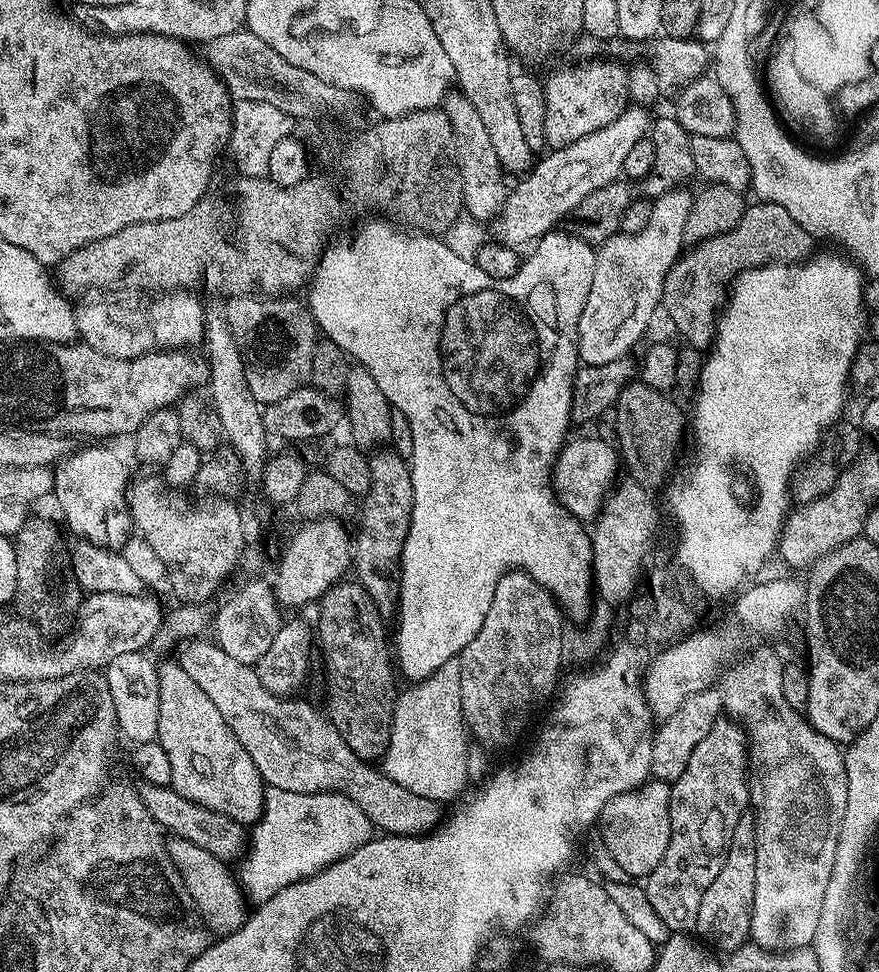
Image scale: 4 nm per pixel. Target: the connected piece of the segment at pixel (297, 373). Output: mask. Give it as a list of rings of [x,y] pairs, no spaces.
[[[236,294],[231,298],[233,300],[228,308],[223,309],[223,314],[240,351],[250,394],[254,394],[254,398],[263,406],[278,402],[278,398],[286,398],[286,394],[294,394],[294,390],[305,387],[312,378],[314,350],[318,343],[316,321],[307,303],[300,298],[269,298],[264,294]]]

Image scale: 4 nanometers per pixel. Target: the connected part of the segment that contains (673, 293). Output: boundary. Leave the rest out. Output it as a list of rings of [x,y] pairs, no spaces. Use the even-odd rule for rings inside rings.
[[[774,202],[755,203],[745,207],[738,226],[691,245],[665,274],[663,311],[668,311],[673,326],[696,348],[707,349],[713,343],[718,313],[725,307],[728,293],[740,273],[769,261],[803,262],[813,255],[813,233],[790,218],[790,210]]]

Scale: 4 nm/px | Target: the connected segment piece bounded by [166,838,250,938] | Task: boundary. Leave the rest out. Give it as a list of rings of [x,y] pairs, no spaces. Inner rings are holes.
[[[172,838],[167,841],[166,847],[174,866],[180,871],[182,882],[192,899],[192,906],[200,913],[204,927],[209,933],[223,938],[229,936],[231,932],[237,932],[250,915],[250,904],[233,869],[231,872],[228,869],[231,867],[225,861],[218,859],[214,854],[204,850],[202,846],[196,846],[189,840]]]

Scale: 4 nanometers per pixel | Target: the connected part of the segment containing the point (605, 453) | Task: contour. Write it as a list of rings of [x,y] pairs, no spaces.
[[[595,434],[569,439],[556,455],[552,483],[560,497],[561,504],[568,507],[582,521],[599,513],[606,497],[617,483],[616,471],[622,463],[618,448],[611,439],[600,439]]]

